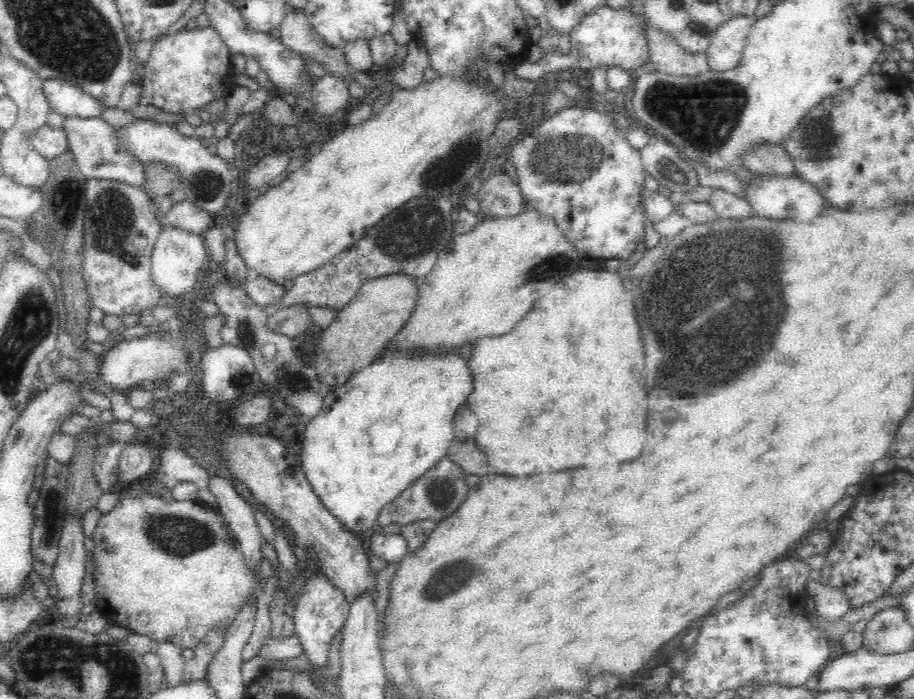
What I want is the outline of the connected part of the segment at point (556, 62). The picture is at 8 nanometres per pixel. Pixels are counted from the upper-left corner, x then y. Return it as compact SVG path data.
M606 4L595 6L568 34L570 50L567 54L559 53L554 56L550 52L544 53L536 62L516 63L513 70L520 78L542 81L544 77L555 75L559 70L574 71L578 67L592 70L600 66L618 66L635 73L649 60L647 36L643 32L641 19L627 7L612 8Z

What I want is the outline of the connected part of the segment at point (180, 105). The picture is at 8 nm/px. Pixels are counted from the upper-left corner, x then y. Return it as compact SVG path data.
M212 26L208 27L190 31L182 30L179 27L157 39L146 60L139 104L151 104L170 114L184 116L194 112L199 115L206 109L204 106L213 100L226 98L234 79L233 68L230 65L231 54L218 32Z

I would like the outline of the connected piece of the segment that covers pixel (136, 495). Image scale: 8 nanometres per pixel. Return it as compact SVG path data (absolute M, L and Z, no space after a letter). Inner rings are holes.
M144 482L130 483L129 487L123 486L120 501L116 503L112 510L108 510L106 514L100 516L92 539L94 542L93 556L95 558L93 582L96 610L102 613L104 618L108 619L110 625L117 624L120 627L125 627L136 634L148 636L151 641L153 640L157 643L168 641L180 648L192 648L212 627L224 625L224 622L230 624L247 594L254 587L258 587L260 580L262 580L260 573L256 574L256 576L249 574L249 568L243 559L242 553L228 544L223 521L218 517L214 509L206 507L197 499L174 499L174 497L164 498L164 496L156 496Z

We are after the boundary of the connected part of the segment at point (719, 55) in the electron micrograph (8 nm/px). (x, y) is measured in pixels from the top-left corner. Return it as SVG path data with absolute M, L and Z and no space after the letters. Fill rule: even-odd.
M738 16L718 28L705 52L710 69L724 72L735 69L740 64L753 24L749 18Z

